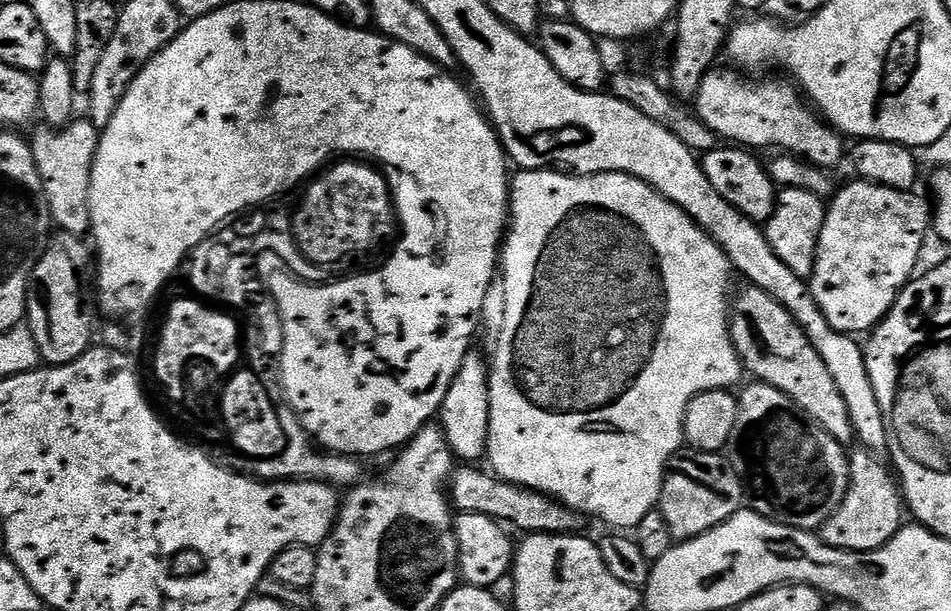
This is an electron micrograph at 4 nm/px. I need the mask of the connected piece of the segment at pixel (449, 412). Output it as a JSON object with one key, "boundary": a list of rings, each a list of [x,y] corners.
{"boundary":[[[470,350],[466,358],[462,358],[462,366],[458,366],[458,374],[454,374],[454,382],[450,382],[450,390],[446,390],[446,398],[438,413],[438,423],[444,430],[444,437],[450,446],[453,457],[460,462],[480,462],[485,459],[490,434],[490,360],[486,355]]]}

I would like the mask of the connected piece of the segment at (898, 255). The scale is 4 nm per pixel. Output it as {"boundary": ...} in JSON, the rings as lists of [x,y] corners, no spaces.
{"boundary":[[[859,178],[853,181],[845,188],[843,185],[827,205],[828,213],[818,242],[810,287],[822,314],[826,314],[826,322],[830,322],[834,330],[868,334],[888,315],[892,303],[917,271],[915,268],[924,248],[924,235],[930,232],[930,204],[925,197],[924,201],[912,192],[899,192]]]}

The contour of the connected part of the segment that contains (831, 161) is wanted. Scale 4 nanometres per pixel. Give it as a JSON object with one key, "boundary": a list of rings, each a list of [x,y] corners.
{"boundary":[[[707,72],[694,97],[696,115],[721,141],[748,150],[768,148],[764,150],[790,152],[801,160],[808,160],[811,164],[829,170],[835,169],[835,164],[843,156],[845,159],[845,137],[821,119],[811,103],[806,102],[805,97],[791,83],[788,85],[780,80],[768,80],[765,84],[755,84],[752,81],[755,79],[732,72]]]}

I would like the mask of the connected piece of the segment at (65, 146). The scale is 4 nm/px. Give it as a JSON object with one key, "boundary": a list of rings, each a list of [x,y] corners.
{"boundary":[[[76,118],[63,128],[40,126],[30,136],[34,162],[42,178],[42,190],[46,190],[46,202],[50,206],[53,225],[61,232],[69,232],[81,238],[87,237],[92,230],[90,178],[100,145],[100,134],[101,129],[95,128],[91,120]]]}

